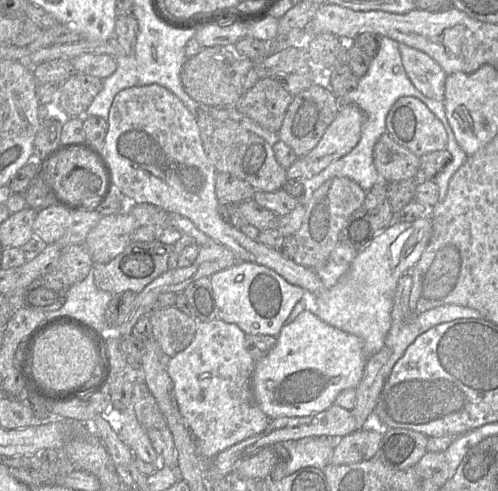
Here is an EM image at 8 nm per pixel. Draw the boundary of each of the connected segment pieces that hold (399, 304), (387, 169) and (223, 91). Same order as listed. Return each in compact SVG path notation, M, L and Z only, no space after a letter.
M410 274L403 275L398 283L394 295L392 309L392 324L385 340L385 345L391 349L391 356L384 367L384 382L391 373L396 362L404 355L406 349L416 340L418 336L441 323L450 322L461 318L482 318L482 314L470 307L456 304L448 304L427 310L417 316L410 313L409 299L413 286L413 277Z
M385 132L374 146L374 164L387 183L412 179L420 169L420 157L399 145Z
M212 46L204 47L195 56L188 58L181 69L181 81L186 93L195 101L215 108L236 107L241 96L244 94L244 79L248 71L253 67L253 60L239 56L233 47Z

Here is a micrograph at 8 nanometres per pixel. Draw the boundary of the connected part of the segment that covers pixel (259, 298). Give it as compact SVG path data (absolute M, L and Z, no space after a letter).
M238 262L213 274L210 281L218 309L218 319L236 324L246 335L277 337L293 308L304 296L302 287L289 283L274 270L252 262Z

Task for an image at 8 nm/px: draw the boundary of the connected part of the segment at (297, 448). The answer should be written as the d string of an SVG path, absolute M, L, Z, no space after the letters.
M310 436L283 441L291 457L287 466L287 475L305 467L323 469L329 463L339 438L341 437Z

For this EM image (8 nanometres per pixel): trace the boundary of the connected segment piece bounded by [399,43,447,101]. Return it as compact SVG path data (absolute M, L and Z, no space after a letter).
M399 43L402 64L413 85L426 97L444 101L447 74L428 54Z

